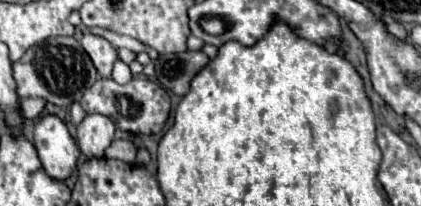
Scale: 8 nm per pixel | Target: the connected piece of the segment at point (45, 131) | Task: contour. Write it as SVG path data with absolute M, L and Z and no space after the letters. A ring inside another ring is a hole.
M46 114L34 128L34 146L48 176L66 180L76 168L80 150L66 124L56 114Z

